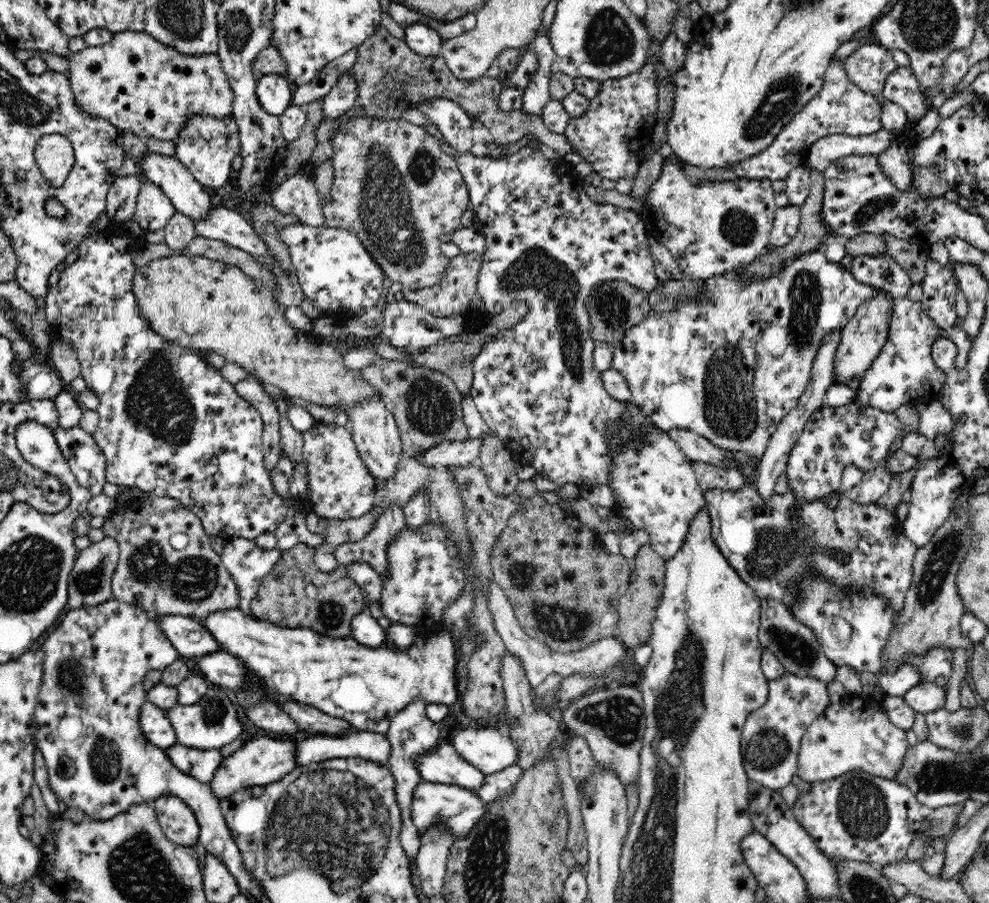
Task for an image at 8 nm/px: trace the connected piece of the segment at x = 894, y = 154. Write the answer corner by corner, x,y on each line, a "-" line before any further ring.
890,146
888,150
884,150
878,156
878,163
884,171
886,178
892,179
892,182
900,191
912,187
912,163
908,162
908,152
900,146

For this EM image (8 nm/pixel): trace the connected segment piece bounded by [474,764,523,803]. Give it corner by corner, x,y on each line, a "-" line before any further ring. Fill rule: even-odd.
516,764
500,772
485,775
483,783
474,792
485,803
509,795
522,771
523,769

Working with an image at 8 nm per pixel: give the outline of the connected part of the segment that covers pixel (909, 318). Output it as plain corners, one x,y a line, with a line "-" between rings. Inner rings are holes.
908,297
894,298
888,340
880,354
872,361
871,367
861,377
856,399
866,406
886,413
897,413
902,406
928,404
928,390
934,394
940,393
946,379
946,373
934,363
931,355
932,344
940,338
948,338
954,342
957,348
955,367
964,367
973,340
962,329
960,322
949,329
940,328
922,308
920,301
912,301

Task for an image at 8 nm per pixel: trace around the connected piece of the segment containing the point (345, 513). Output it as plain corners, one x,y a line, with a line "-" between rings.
320,423
303,438
302,457
309,479
309,496
304,501
307,510
332,521
360,518
370,512
374,479
361,460
348,427

